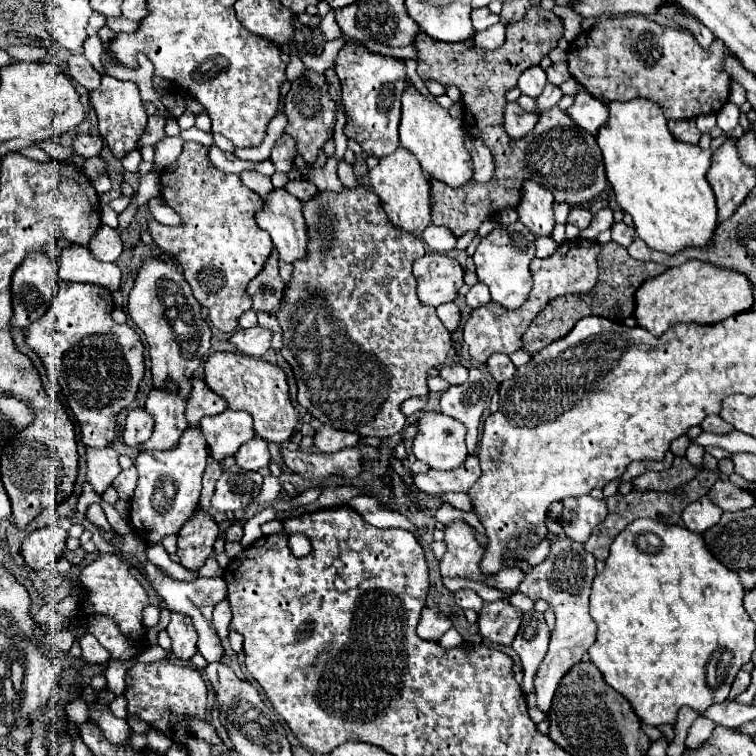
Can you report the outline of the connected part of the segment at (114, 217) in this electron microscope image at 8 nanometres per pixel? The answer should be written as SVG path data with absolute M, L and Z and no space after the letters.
M108 204L100 206L101 222L108 225L111 228L116 229L118 227L118 214L113 211Z

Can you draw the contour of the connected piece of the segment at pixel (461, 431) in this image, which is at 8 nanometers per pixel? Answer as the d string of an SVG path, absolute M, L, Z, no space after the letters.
M421 411L417 429L413 455L419 461L425 461L433 469L453 469L465 461L467 429L461 421L439 411Z

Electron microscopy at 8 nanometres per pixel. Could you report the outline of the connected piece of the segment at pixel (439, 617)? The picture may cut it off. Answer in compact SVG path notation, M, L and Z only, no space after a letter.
M425 607L421 611L421 619L419 619L419 625L417 625L417 635L421 635L421 639L433 639L433 641L439 641L441 635L453 627L453 621L443 615L441 611L437 609L431 609L431 607Z

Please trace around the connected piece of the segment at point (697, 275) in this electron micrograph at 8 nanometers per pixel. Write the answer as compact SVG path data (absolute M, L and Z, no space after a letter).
M687 261L679 267L667 269L637 291L635 317L641 327L649 329L653 335L661 335L675 323L695 321L709 325L727 319L729 315L749 311L749 307L753 307L753 283L747 275L705 261Z

